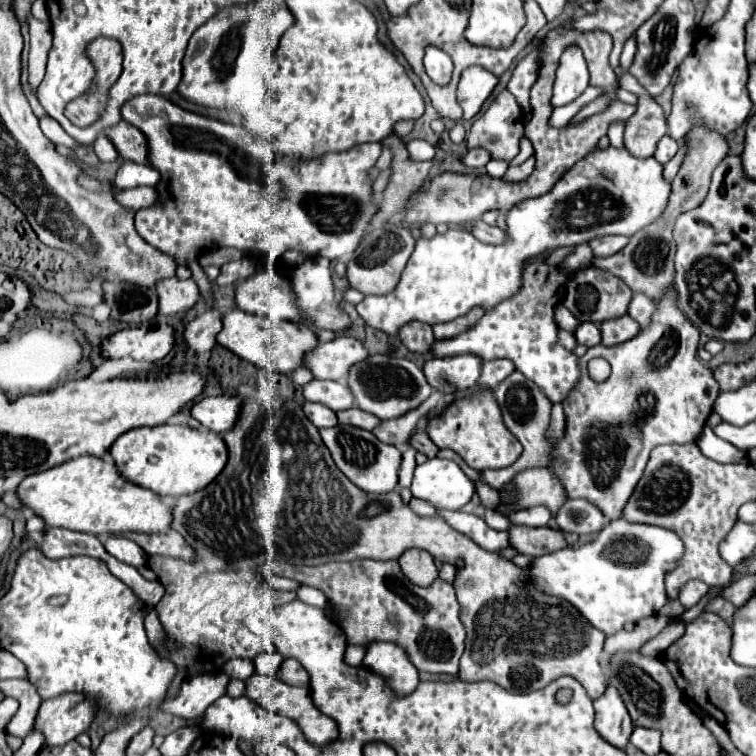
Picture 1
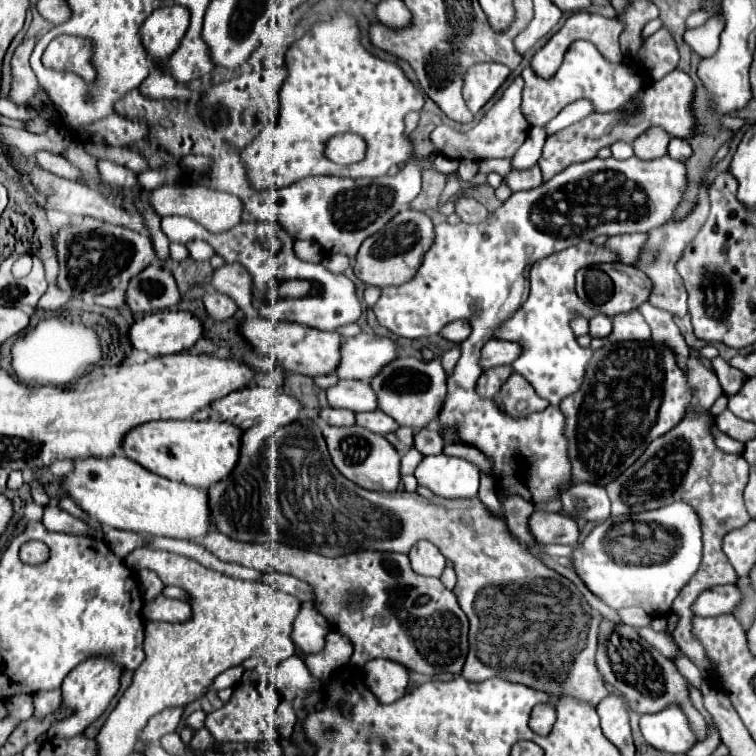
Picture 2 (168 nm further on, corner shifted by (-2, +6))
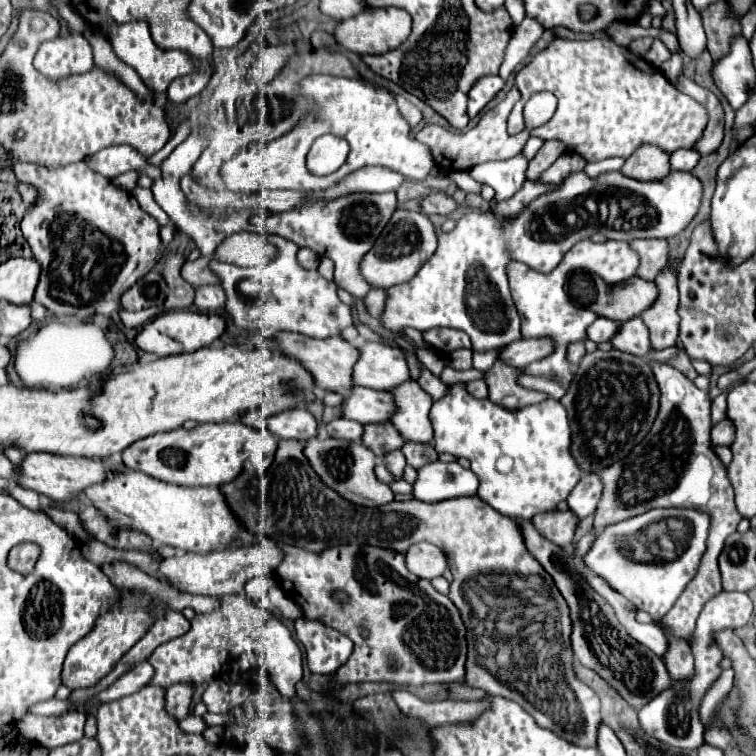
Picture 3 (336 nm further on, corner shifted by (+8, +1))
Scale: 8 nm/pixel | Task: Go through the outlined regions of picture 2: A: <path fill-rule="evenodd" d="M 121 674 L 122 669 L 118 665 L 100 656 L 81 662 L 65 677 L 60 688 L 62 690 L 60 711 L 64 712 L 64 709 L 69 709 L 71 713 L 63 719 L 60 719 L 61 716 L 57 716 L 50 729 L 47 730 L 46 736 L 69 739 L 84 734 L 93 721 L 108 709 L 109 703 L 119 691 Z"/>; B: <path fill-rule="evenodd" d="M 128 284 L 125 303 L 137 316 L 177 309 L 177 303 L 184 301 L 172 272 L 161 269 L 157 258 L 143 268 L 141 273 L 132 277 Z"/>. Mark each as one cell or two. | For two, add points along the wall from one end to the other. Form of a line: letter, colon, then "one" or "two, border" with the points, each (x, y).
A: one
B: one

